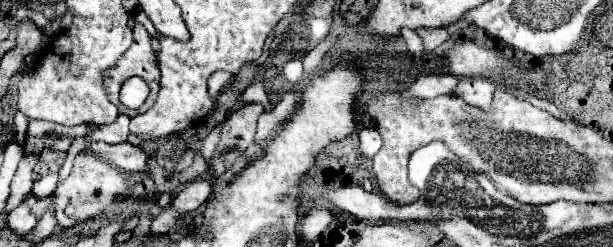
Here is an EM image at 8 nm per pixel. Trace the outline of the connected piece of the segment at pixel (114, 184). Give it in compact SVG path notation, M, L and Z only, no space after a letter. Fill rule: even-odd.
M82 151L82 153L78 153L76 159L74 159L74 167L72 167L70 177L66 177L50 197L40 199L40 197L36 197L36 195L30 193L30 195L26 195L24 203L34 209L34 213L36 213L38 219L46 213L48 207L54 207L54 209L56 209L56 221L58 221L58 225L60 225L60 227L72 227L72 225L76 225L78 221L84 223L84 221L88 221L88 219L100 215L100 213L102 213L104 209L108 209L110 205L118 203L118 201L124 197L124 193L128 191L128 185L130 185L130 175L128 175L126 171L120 171L118 167L112 167L108 161L100 159L100 157L94 155L92 151ZM68 203L72 203L72 205L76 207L76 213L78 213L78 215L76 215L74 219L68 219L68 217L64 215L64 207L66 207Z

